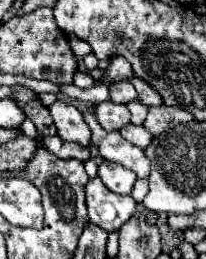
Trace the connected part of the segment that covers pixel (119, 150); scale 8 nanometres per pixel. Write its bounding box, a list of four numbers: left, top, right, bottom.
[83,107,149,177]

